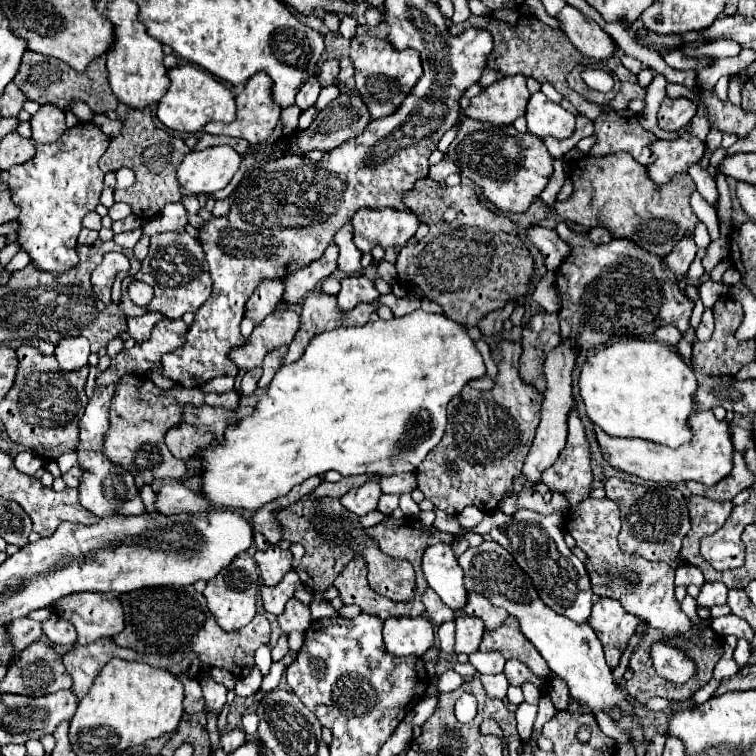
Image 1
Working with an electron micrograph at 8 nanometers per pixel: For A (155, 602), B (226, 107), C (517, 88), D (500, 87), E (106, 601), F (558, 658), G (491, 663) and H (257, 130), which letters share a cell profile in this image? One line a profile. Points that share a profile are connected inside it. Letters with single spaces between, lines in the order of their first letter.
A
B
C D
E
F
G
H

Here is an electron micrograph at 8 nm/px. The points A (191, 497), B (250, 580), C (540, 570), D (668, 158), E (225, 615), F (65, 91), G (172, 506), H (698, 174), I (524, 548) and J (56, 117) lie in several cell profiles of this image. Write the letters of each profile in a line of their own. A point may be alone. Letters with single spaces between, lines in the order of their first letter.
A G
B E
C I
D
F
H
J

